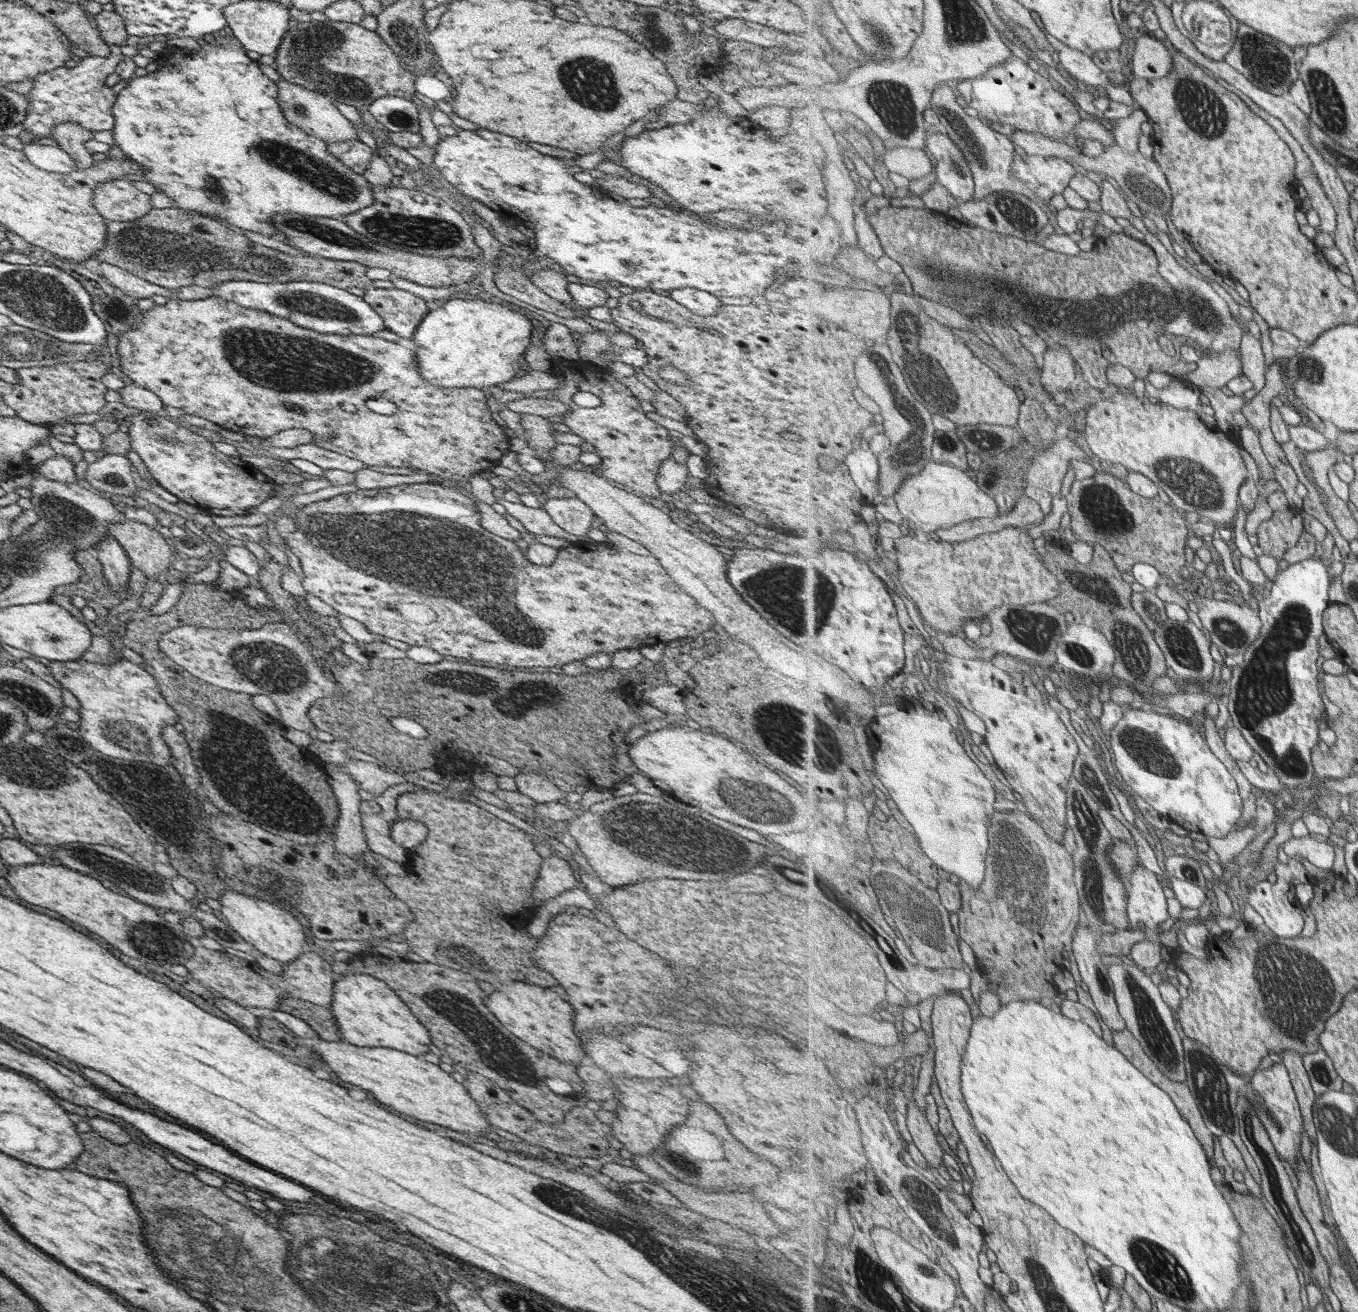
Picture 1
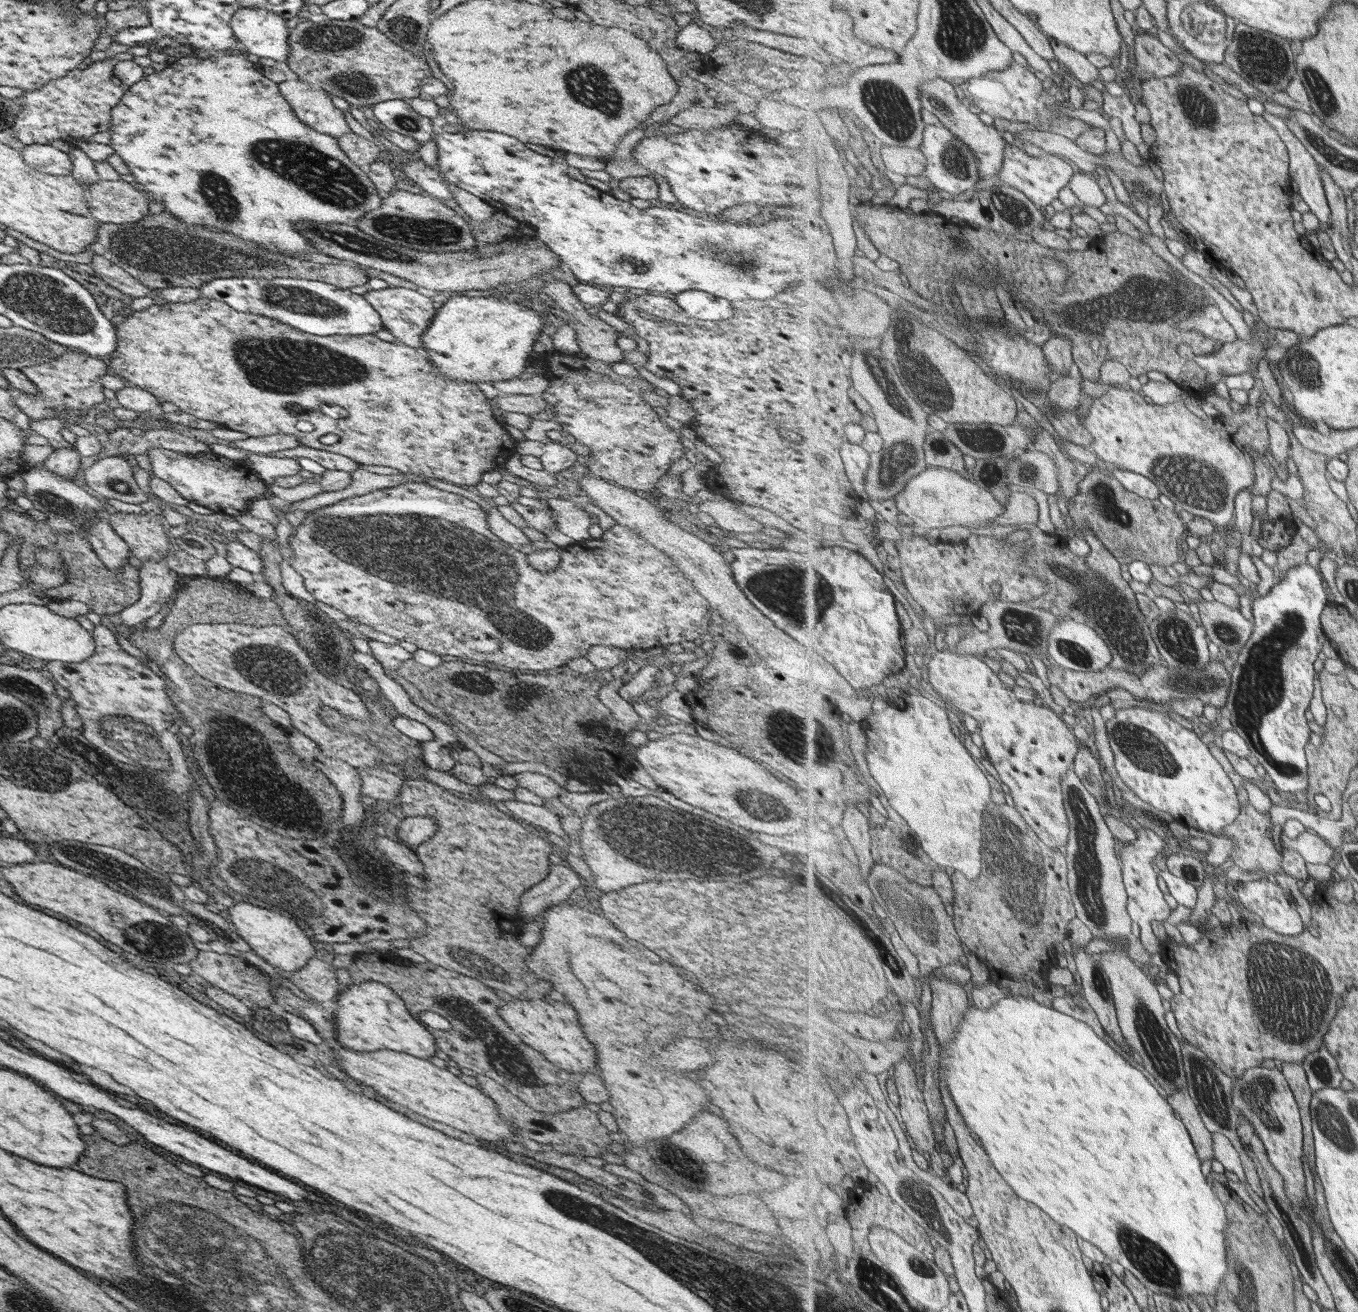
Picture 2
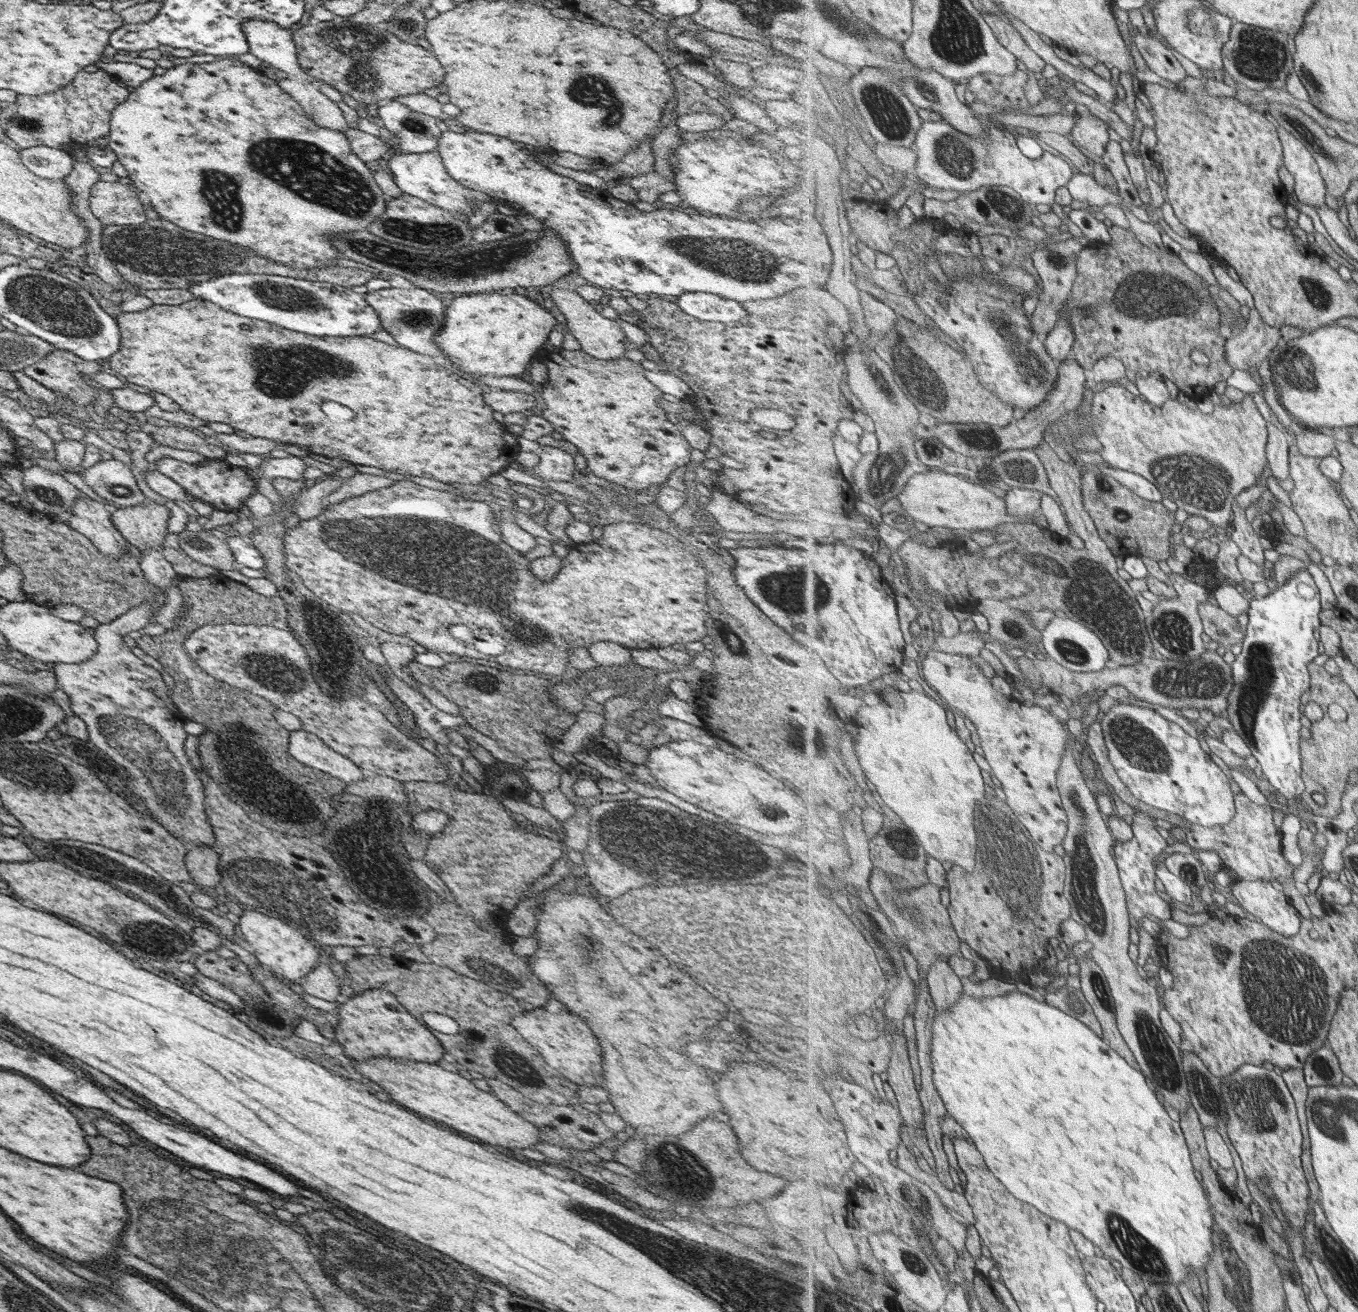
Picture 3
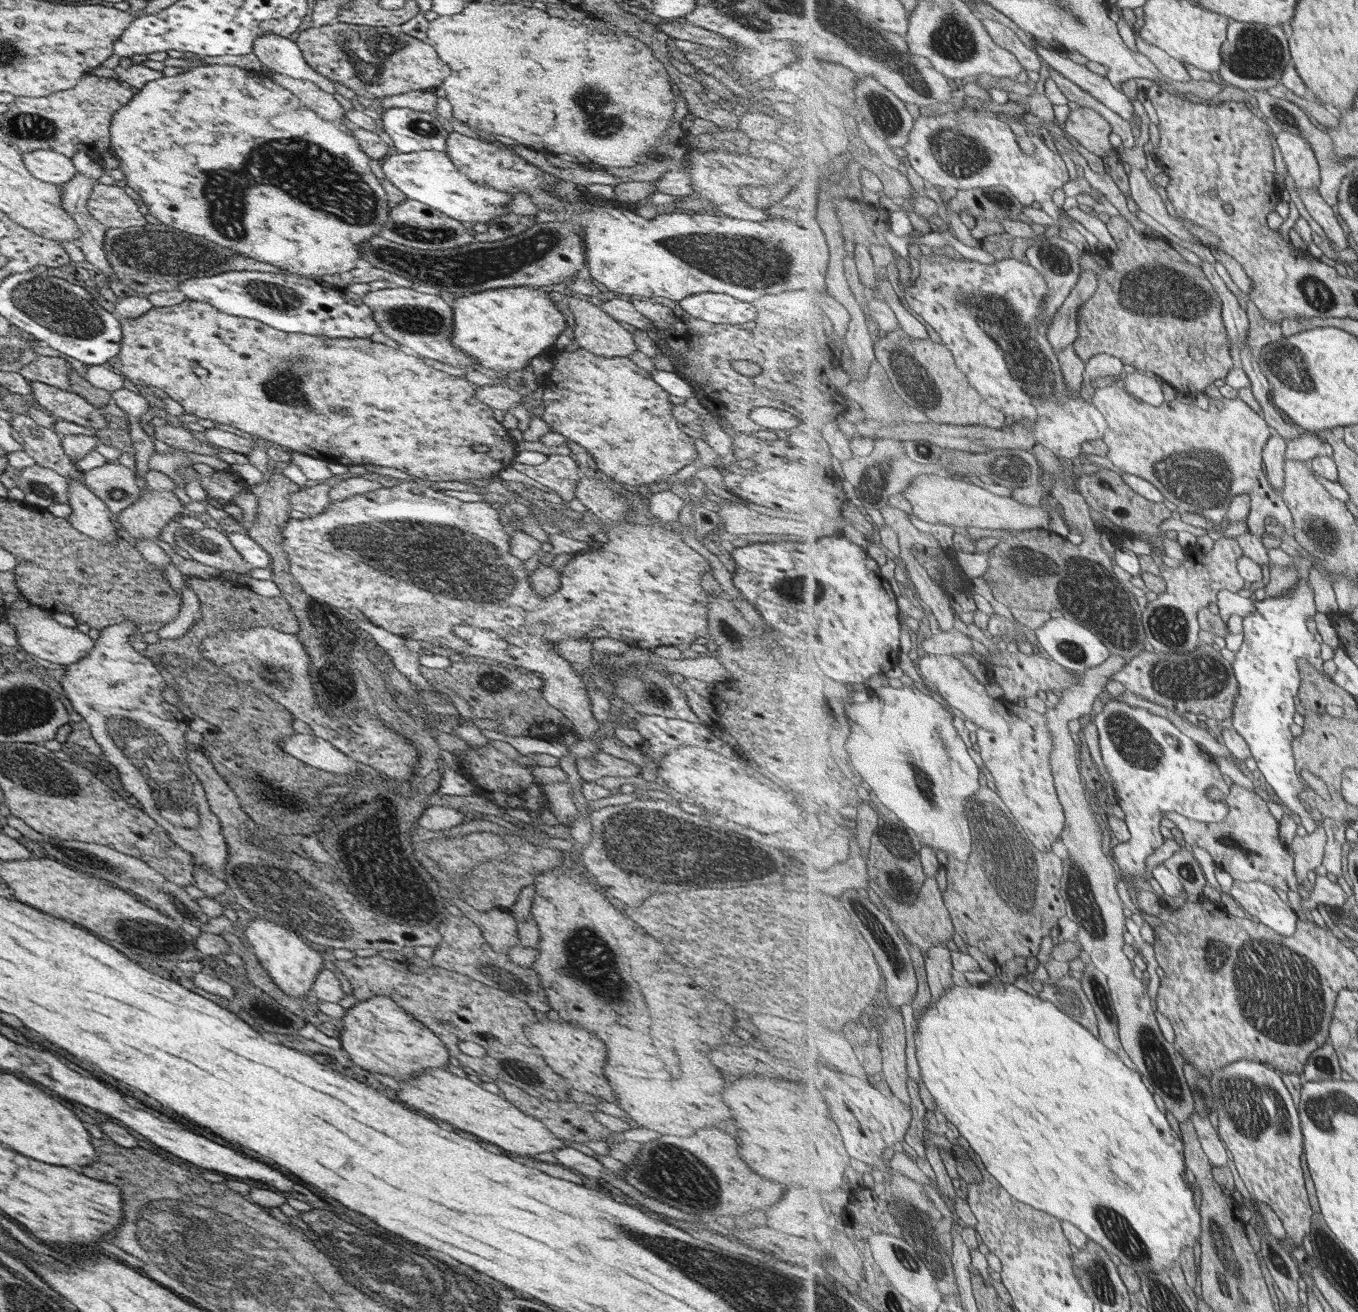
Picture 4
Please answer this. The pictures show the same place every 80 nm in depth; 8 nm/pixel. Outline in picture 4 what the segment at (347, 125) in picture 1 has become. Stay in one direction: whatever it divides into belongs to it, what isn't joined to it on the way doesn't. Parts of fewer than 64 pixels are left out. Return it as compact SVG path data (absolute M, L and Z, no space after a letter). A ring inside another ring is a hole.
M264 70L263 73L281 88L292 92L307 108L313 110L323 120L333 124L339 124L344 116L344 109L333 99L332 95L323 92L316 84L308 80L289 78L288 76L271 73Z

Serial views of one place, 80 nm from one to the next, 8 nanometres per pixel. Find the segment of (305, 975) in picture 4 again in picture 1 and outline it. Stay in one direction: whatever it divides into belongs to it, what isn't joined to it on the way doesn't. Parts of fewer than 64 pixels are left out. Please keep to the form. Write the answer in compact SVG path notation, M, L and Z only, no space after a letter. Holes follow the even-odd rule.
M225 887L220 897L219 912L245 942L256 948L258 954L263 954L283 964L293 959L297 960L299 954L308 950L301 925L277 903L271 904L265 900L250 898L232 890L231 887Z

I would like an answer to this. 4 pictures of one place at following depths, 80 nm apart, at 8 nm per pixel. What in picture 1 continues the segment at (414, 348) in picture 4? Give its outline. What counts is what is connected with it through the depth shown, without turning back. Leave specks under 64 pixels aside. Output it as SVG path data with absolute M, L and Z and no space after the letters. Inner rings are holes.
M370 286L361 297L383 321L384 328L401 338L412 338L421 317L429 312L426 302L404 290Z

